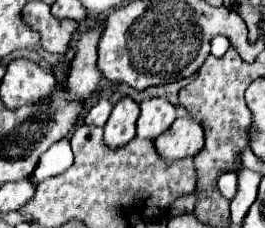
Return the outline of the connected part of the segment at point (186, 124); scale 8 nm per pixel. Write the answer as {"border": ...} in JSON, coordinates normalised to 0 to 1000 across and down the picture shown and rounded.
{"border":[[[683,504],[660,539],[585,610],[585,654],[600,662],[608,697],[675,706],[698,689],[728,689],[766,654],[774,601],[766,557],[721,504]]]}

